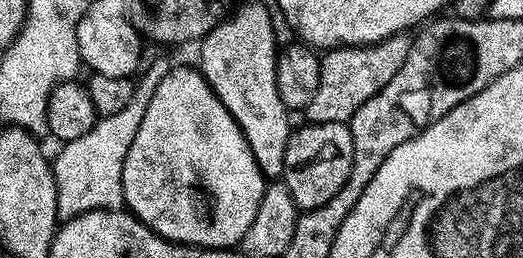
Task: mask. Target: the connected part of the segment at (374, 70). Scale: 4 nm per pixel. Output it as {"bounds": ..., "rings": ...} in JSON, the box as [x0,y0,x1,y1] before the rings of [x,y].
{"bounds":[305,33,412,124],"rings":[[[407,33],[390,35],[380,43],[364,43],[361,47],[336,47],[328,50],[319,61],[319,80],[317,93],[313,93],[313,101],[305,108],[307,123],[345,123],[350,124],[353,113],[369,101],[389,81],[393,81],[397,69],[405,65],[405,57],[409,57],[412,36]]]}

